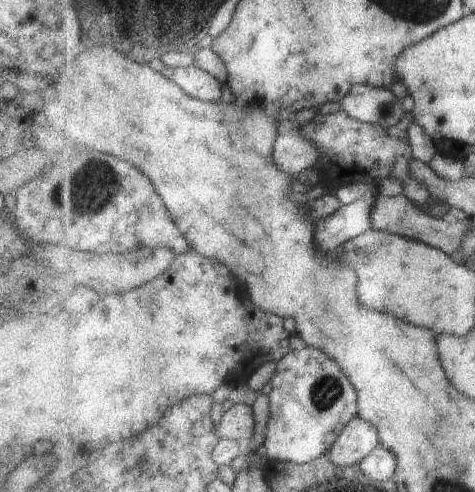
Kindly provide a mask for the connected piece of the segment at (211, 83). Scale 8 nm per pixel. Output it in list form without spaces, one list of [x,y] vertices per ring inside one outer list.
[[[188,67],[188,69],[166,69],[166,77],[178,81],[186,93],[200,97],[202,101],[220,101],[224,95],[222,83],[210,75],[208,71],[200,69],[200,67]]]

